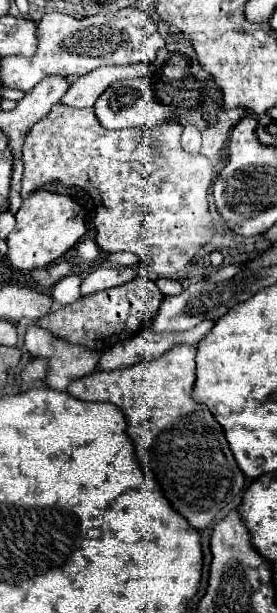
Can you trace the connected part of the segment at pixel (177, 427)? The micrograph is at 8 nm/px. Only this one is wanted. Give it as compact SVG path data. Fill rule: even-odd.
M178 343L168 353L160 355L154 361L142 361L122 369L112 369L112 371L94 371L78 381L72 381L68 391L76 399L108 401L122 409L122 413L128 419L128 435L136 443L138 459L146 477L162 487L172 507L182 517L186 517L190 525L194 525L196 529L204 529L238 497L240 489L246 485L246 477L240 471L234 459L234 453L230 451L230 445L226 441L224 429L214 419L212 411L204 403L198 403L192 397L196 351L198 351L198 345Z

